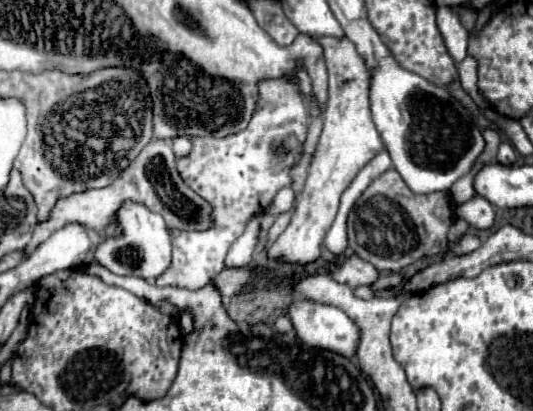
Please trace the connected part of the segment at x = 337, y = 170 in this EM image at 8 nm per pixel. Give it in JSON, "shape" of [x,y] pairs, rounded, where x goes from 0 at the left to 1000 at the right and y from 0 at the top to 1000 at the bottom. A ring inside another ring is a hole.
{"shape":[[[591,90],[591,100],[606,109],[617,173],[617,241],[606,270],[606,324],[587,397],[580,406],[572,460],[557,489],[553,523],[542,552],[501,611],[505,630],[550,645],[576,645],[598,630],[602,591],[610,582],[614,557],[621,552],[621,538],[629,533],[640,470],[655,455],[674,411],[719,363],[719,343],[696,290],[692,173],[685,163],[681,139],[670,129],[666,109],[655,95]]]}

